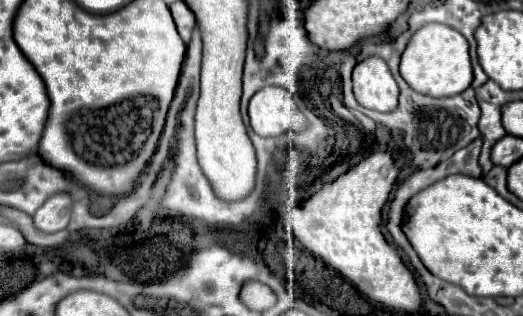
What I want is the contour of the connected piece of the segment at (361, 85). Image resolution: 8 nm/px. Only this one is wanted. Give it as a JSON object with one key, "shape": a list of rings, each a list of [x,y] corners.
{"shape":[[[370,57],[366,61],[360,61],[352,73],[352,81],[356,101],[362,107],[380,113],[390,113],[398,109],[400,87],[382,59]]]}

